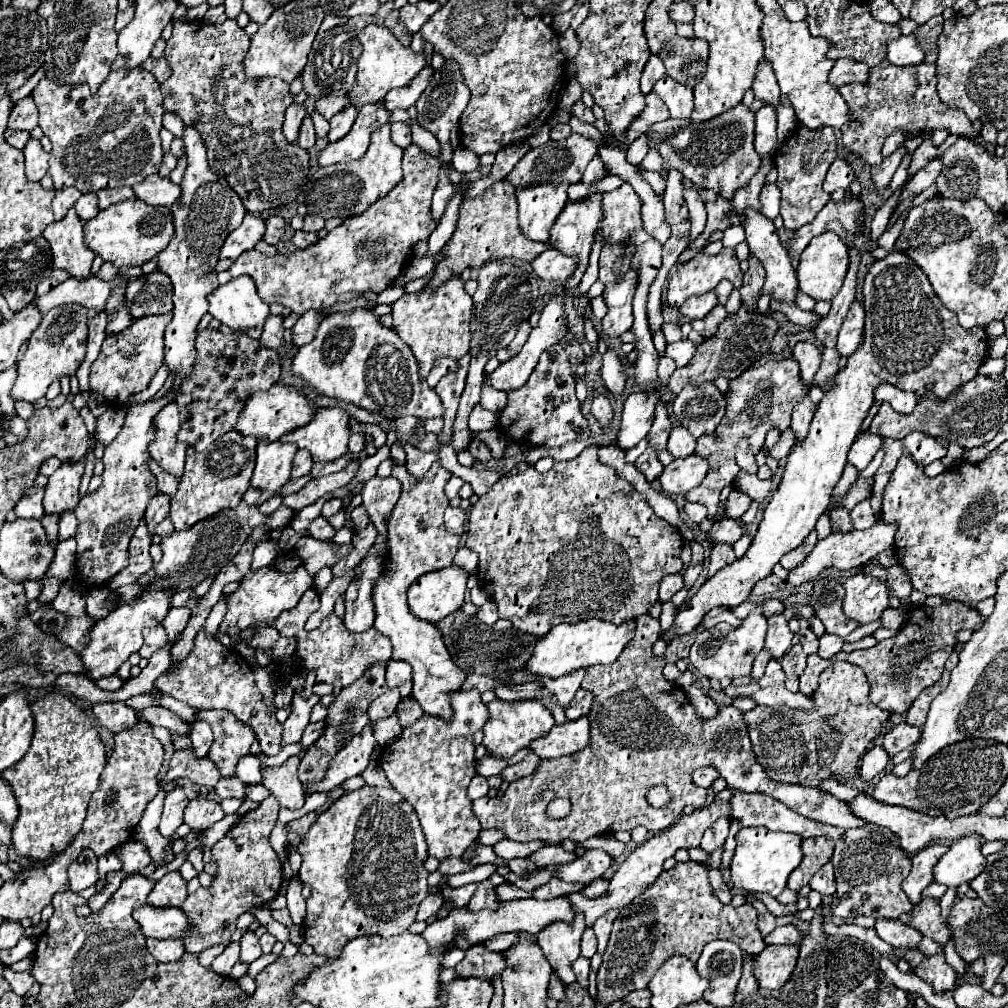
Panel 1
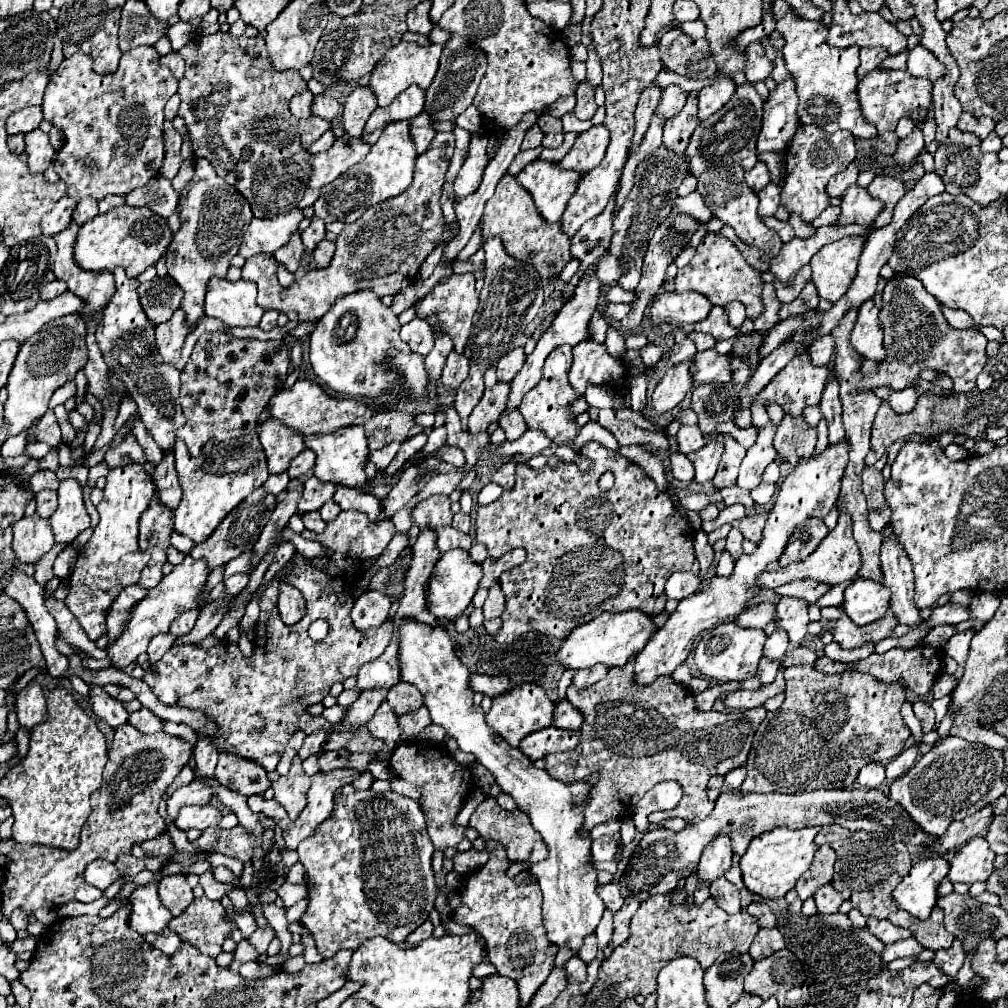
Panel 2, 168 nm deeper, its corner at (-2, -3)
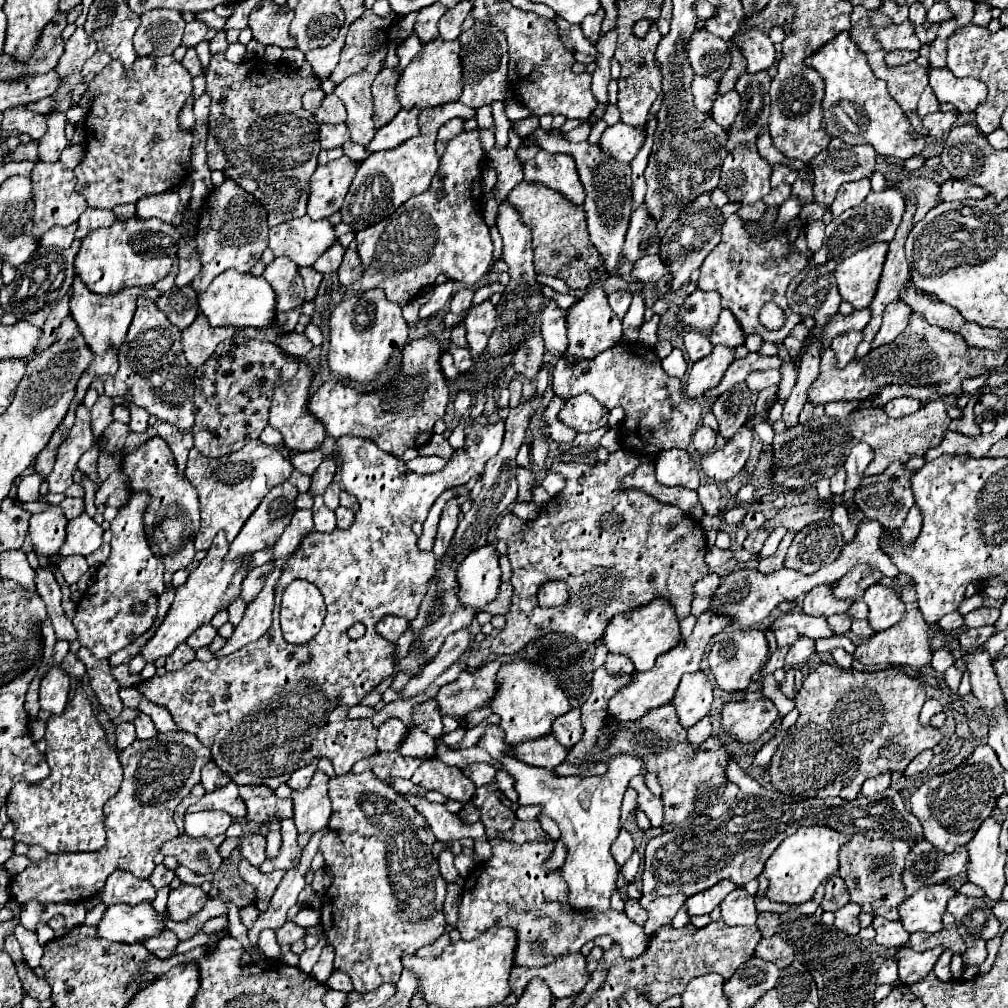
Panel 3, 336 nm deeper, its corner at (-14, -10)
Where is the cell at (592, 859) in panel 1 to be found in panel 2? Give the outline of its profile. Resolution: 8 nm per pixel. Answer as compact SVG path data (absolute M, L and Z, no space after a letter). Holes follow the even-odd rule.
M602 838L592 842L592 858L594 860L612 860L616 854L616 842L612 838Z

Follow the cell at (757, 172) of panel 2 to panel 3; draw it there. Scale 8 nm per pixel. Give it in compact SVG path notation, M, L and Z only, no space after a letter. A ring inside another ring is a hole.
M776 165L774 171L772 171L772 187L776 187L780 181L786 181L786 183L794 183L798 177L798 171L794 171L792 167L788 165Z

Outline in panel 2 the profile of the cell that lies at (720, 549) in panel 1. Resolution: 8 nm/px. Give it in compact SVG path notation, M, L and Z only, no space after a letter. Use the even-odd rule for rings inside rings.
M732 528L730 530L730 534L728 534L728 538L726 538L726 552L734 558L734 560L738 560L740 556L742 556L742 534L736 530L736 528Z

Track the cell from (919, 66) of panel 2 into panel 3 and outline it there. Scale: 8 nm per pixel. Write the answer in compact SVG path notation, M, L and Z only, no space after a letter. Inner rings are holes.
M928 69L930 87L940 103L952 103L960 113L974 113L988 95L986 85L978 79L958 79L950 69Z

